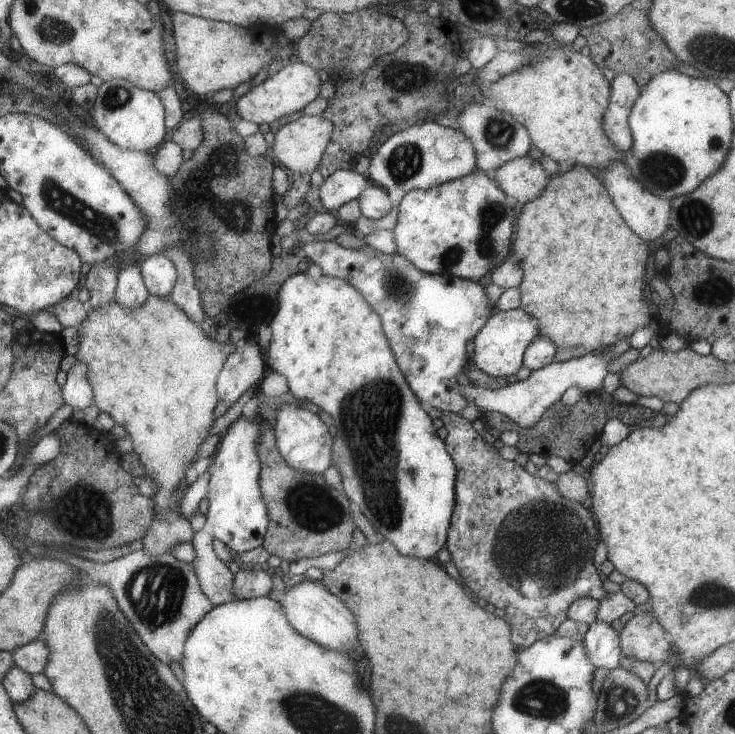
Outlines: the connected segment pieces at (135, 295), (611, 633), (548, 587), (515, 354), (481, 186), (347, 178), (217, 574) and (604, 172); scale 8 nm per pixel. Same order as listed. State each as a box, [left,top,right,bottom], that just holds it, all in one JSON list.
[[115,266,149,308],[584,620,622,669],[436,411,608,649],[473,310,539,377],[392,169,521,282],[318,169,368,212],[191,528,235,605],[600,160,670,243]]

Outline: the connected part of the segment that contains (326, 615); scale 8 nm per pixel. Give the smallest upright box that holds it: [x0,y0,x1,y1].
[278,578,358,652]

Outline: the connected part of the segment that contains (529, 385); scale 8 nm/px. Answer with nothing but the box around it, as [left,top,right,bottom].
[460,338,631,428]

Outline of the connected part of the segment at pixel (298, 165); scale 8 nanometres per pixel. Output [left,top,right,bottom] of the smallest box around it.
[272,115,335,174]

